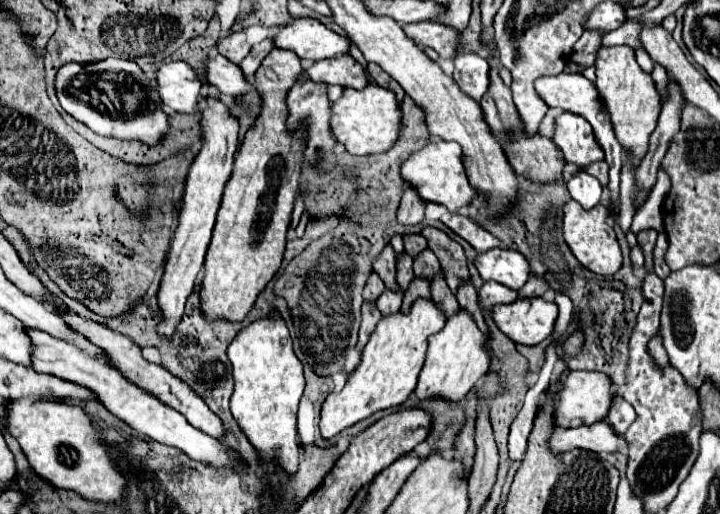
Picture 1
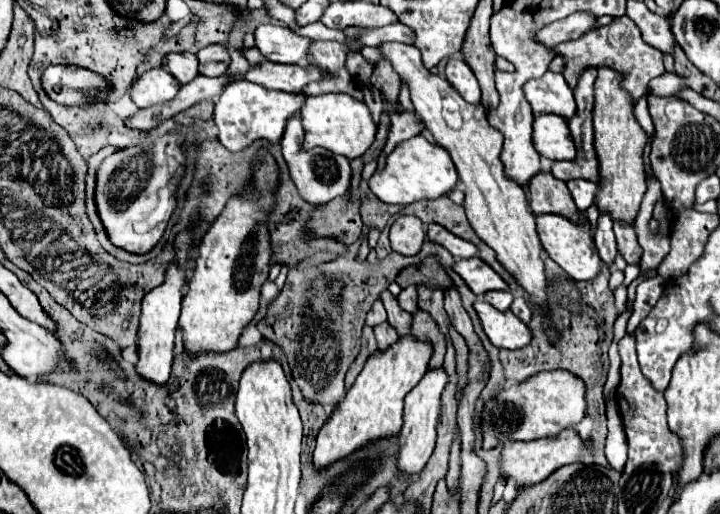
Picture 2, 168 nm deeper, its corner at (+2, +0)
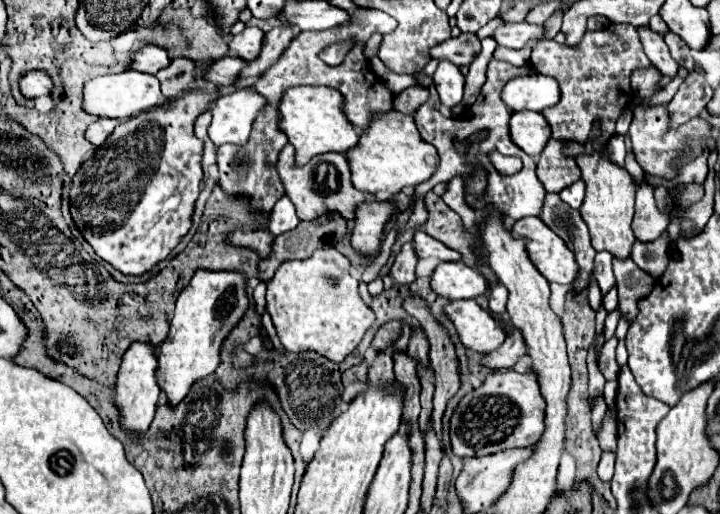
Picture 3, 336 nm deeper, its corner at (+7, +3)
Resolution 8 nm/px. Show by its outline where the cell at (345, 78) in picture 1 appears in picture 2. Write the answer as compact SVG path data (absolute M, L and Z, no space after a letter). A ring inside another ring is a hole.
M263 61L251 67L245 73L245 79L251 83L259 83L261 87L267 89L295 93L303 89L307 83L321 79L321 73L313 65L281 65L281 63Z

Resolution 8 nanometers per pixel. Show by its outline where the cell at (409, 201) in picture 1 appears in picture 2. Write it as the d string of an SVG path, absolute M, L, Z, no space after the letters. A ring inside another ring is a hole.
M399 217L391 225L391 247L407 257L413 257L421 251L425 241L425 225L417 217Z

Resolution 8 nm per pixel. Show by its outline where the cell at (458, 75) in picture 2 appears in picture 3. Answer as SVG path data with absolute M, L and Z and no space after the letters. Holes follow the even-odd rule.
M442 60L434 72L434 84L440 94L440 102L448 108L454 108L464 98L464 74L456 64Z

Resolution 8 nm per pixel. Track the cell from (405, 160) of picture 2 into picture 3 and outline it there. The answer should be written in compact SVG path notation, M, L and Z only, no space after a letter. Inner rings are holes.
M396 110L378 116L378 120L374 120L374 124L360 134L360 144L356 144L356 148L346 156L354 188L376 196L396 196L404 188L414 188L426 182L436 172L440 162L438 150L420 138L414 118Z

